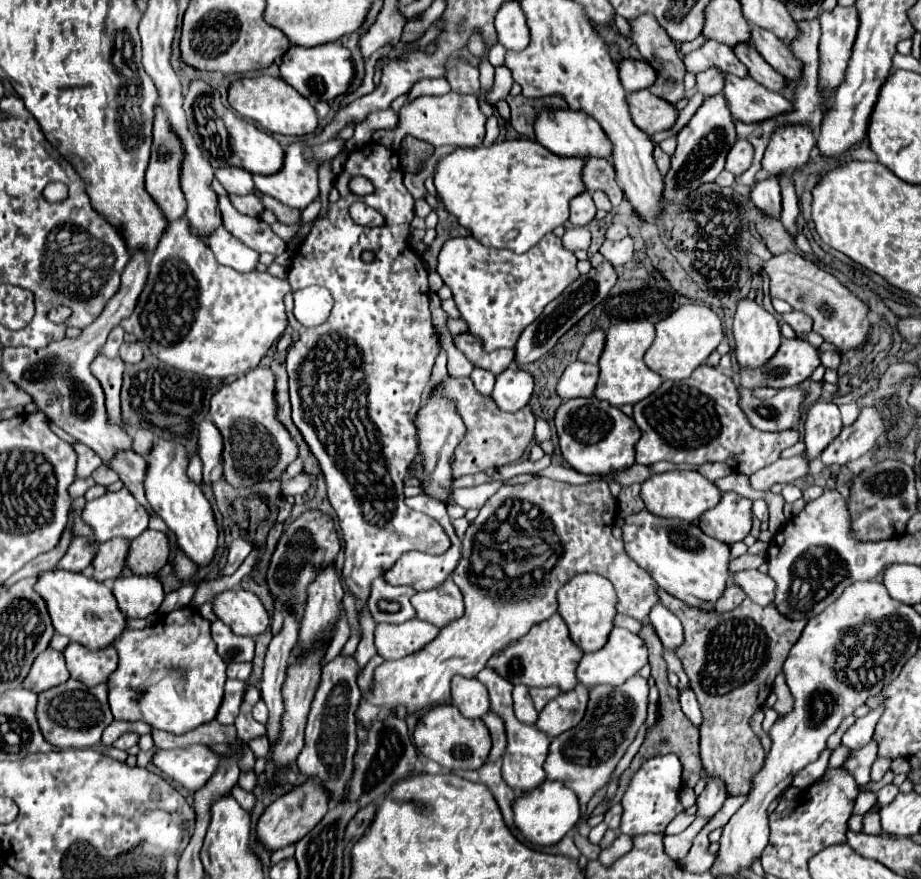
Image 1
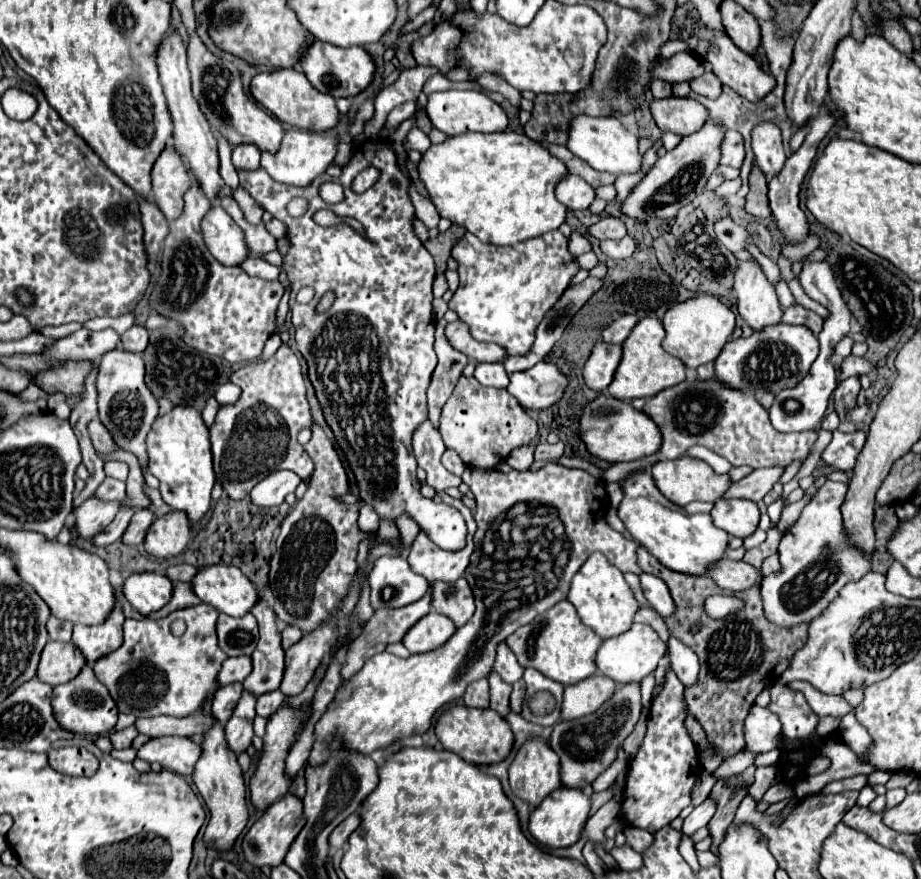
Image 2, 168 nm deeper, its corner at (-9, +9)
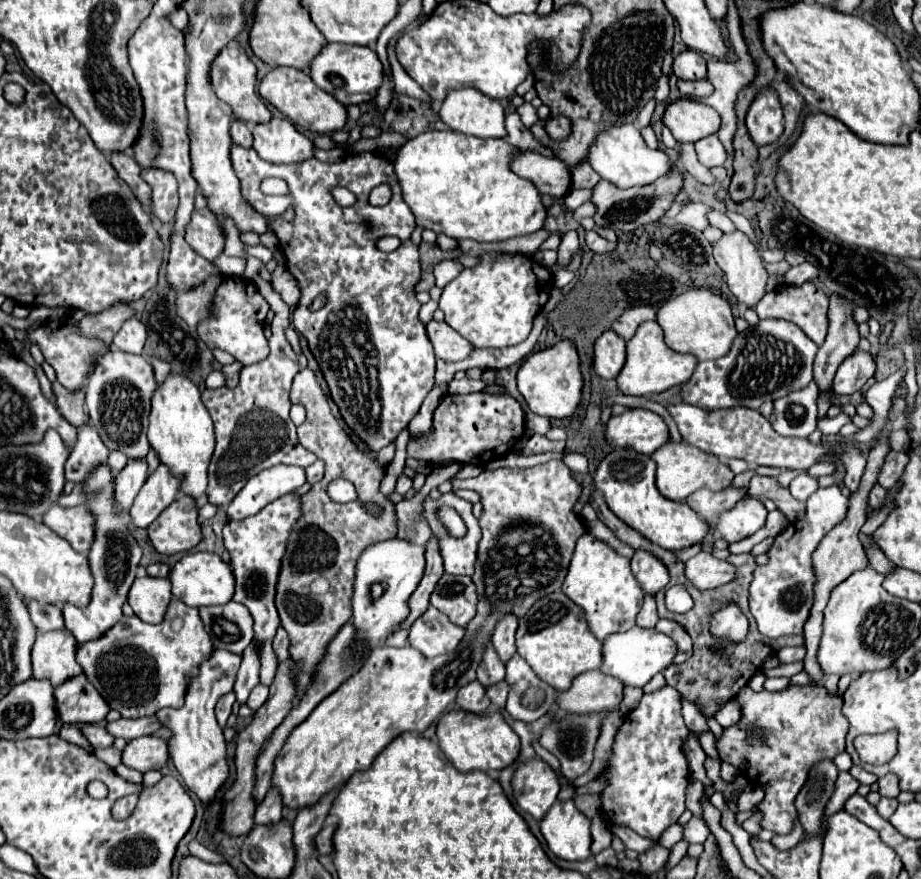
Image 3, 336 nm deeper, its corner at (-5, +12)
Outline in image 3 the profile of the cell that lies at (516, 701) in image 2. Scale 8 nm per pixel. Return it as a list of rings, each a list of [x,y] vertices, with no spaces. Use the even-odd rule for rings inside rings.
[[[501,681],[501,683],[497,683],[497,685],[493,685],[493,687],[487,689],[487,697],[489,697],[491,703],[497,705],[499,709],[505,707],[505,703],[507,703],[507,693],[509,693],[509,685],[507,685],[505,681]]]

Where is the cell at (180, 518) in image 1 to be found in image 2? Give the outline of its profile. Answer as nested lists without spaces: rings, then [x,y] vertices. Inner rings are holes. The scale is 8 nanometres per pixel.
[[[179,404],[177,408],[171,408],[167,414],[157,416],[147,436],[147,452],[149,452],[149,472],[161,482],[159,490],[163,500],[171,508],[187,512],[191,522],[203,518],[211,506],[215,472],[213,472],[209,428],[205,426],[201,412],[189,408],[189,404]]]

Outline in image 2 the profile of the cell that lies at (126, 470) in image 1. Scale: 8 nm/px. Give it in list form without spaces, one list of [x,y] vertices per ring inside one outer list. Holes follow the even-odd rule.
[[[93,418],[87,424],[87,430],[89,430],[91,442],[93,442],[97,452],[111,452],[111,450],[115,450],[115,442],[113,442],[111,434],[107,432],[107,428],[99,422],[99,418]]]

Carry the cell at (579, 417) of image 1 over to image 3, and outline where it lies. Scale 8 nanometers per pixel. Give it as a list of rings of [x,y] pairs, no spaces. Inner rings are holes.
[[[631,409],[607,421],[605,441],[613,447],[631,447],[637,453],[651,455],[669,441],[669,431],[657,413],[649,409]]]

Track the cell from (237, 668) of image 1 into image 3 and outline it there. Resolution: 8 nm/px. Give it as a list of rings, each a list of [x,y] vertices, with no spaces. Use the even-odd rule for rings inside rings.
[[[215,649],[211,659],[205,661],[199,669],[199,675],[191,679],[185,705],[181,709],[161,709],[157,717],[167,723],[167,727],[173,731],[173,737],[169,739],[171,747],[171,761],[177,767],[179,775],[183,777],[185,785],[205,803],[211,805],[217,797],[217,791],[225,785],[229,779],[229,763],[227,763],[227,741],[223,737],[223,729],[219,727],[215,719],[215,703],[221,695],[229,693],[235,683],[235,675],[241,663],[241,655]]]

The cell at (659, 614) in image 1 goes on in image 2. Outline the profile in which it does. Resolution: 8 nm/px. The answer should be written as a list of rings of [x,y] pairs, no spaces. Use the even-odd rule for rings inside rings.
[[[641,572],[639,580],[641,580],[643,596],[651,604],[651,608],[655,608],[663,618],[671,616],[675,612],[675,604],[673,604],[673,598],[669,596],[667,584],[661,578],[657,578],[653,574],[647,574],[647,572]]]

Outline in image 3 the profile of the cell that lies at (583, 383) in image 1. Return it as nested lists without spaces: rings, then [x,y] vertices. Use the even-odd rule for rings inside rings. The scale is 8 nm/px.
[[[605,331],[595,341],[593,369],[595,369],[597,377],[615,379],[623,365],[625,365],[625,341],[617,333]]]

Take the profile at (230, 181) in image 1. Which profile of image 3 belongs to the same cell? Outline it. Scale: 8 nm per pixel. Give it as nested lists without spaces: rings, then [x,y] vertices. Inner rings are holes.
[[[233,121],[231,123],[231,139],[235,145],[241,145],[245,149],[253,147],[253,135],[251,135],[251,127],[241,123],[241,121]]]

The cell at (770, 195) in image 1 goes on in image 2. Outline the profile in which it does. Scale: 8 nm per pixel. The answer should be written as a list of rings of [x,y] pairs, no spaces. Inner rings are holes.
[[[765,120],[757,124],[751,132],[751,146],[757,158],[757,166],[771,178],[777,176],[783,162],[787,160],[783,142],[781,142],[781,130],[775,122]]]

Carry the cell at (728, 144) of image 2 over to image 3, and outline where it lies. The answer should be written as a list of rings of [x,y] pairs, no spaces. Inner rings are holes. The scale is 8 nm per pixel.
[[[713,133],[709,137],[703,137],[701,141],[695,143],[695,151],[699,161],[705,167],[715,167],[715,165],[723,165],[727,159],[727,151],[723,147],[723,143],[719,141],[719,137]]]

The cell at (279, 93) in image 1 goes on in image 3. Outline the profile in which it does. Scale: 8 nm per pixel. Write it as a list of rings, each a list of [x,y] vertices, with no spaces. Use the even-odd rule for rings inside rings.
[[[277,67],[277,69],[269,71],[259,85],[259,95],[265,101],[269,101],[273,107],[277,107],[289,121],[293,121],[295,125],[299,125],[307,131],[313,131],[313,133],[335,133],[335,131],[343,129],[345,119],[347,119],[345,107],[341,103],[337,103],[329,93],[325,93],[317,85],[313,85],[311,77],[301,69]]]

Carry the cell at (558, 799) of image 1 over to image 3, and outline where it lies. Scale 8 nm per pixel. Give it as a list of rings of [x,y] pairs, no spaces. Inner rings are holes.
[[[557,801],[539,823],[549,849],[567,861],[581,861],[591,855],[589,819],[569,801]]]

